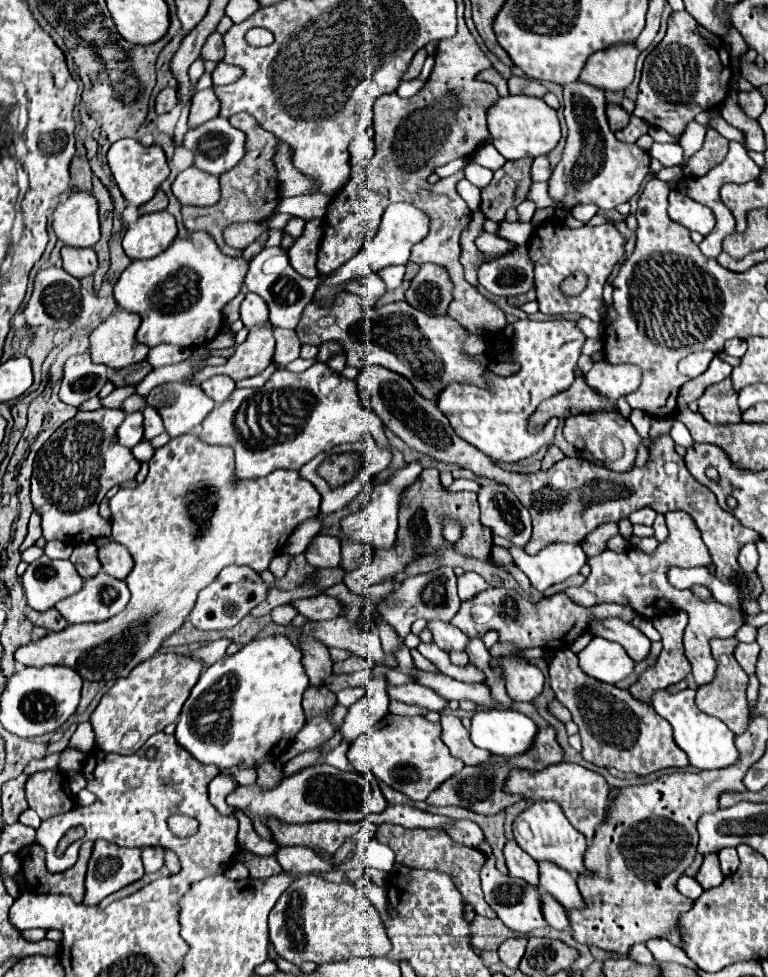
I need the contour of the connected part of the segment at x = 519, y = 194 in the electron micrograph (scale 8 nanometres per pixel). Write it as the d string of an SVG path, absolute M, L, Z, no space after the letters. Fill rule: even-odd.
M520 158L506 162L494 172L492 182L482 190L480 210L490 220L504 220L508 208L518 206L526 200L530 190L532 158Z

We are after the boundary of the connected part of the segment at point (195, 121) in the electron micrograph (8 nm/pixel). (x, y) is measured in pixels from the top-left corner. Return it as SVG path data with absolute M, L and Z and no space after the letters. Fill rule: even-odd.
M212 88L194 92L192 104L190 104L190 126L196 128L196 126L216 118L218 112L220 112L220 102Z

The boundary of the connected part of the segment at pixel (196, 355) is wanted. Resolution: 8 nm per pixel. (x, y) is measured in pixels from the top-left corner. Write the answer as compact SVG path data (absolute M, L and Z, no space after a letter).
M194 350L192 356L180 364L174 366L162 366L162 368L154 368L152 374L148 374L148 378L144 378L144 382L140 382L140 386L136 386L136 394L138 396L146 396L154 386L158 384L166 384L166 382L176 382L176 380L184 380L190 370L192 370L192 362L200 360L202 356L208 356L208 350Z

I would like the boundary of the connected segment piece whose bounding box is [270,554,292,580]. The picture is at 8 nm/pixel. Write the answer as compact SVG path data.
M280 554L278 558L274 558L274 562L272 562L272 566L270 566L270 572L276 576L276 580L280 580L282 576L284 576L284 570L286 570L286 566L290 564L290 556L286 556L286 554Z

